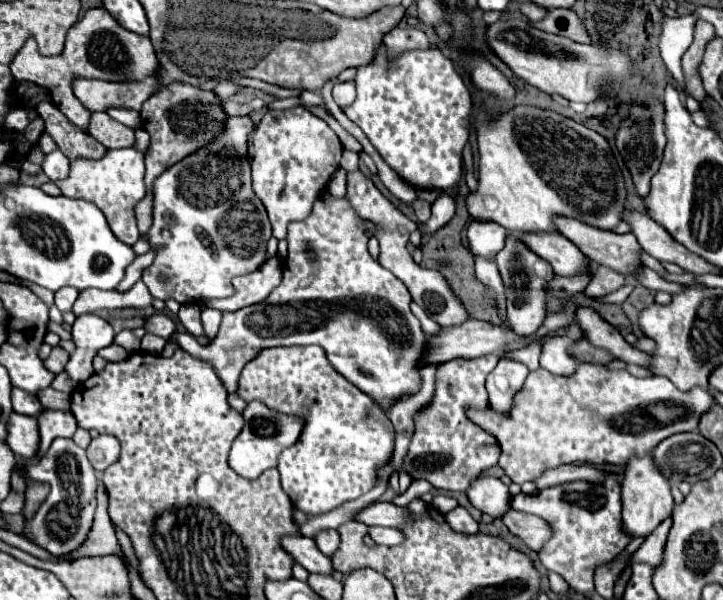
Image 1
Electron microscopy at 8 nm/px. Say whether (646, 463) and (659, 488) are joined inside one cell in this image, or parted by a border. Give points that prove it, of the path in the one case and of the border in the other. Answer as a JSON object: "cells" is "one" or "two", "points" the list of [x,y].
{"cells":"one","points":[[649,476]]}

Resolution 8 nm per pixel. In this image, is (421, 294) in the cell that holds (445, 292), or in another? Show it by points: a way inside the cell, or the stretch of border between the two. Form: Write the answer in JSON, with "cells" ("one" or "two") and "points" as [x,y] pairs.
{"cells":"one","points":[[421,283]]}

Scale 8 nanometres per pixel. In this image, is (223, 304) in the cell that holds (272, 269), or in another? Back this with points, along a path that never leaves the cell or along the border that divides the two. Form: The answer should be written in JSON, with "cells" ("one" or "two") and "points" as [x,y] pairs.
{"cells":"one","points":[[262,288],[235,299]]}

